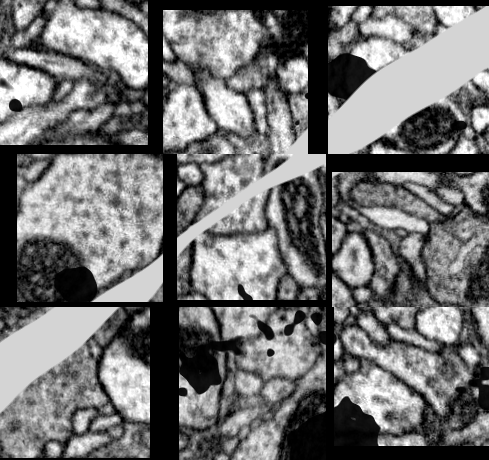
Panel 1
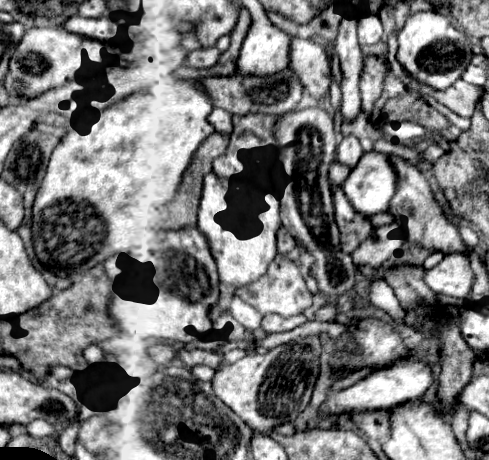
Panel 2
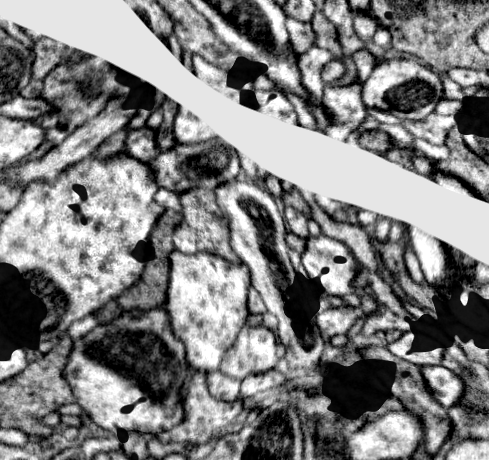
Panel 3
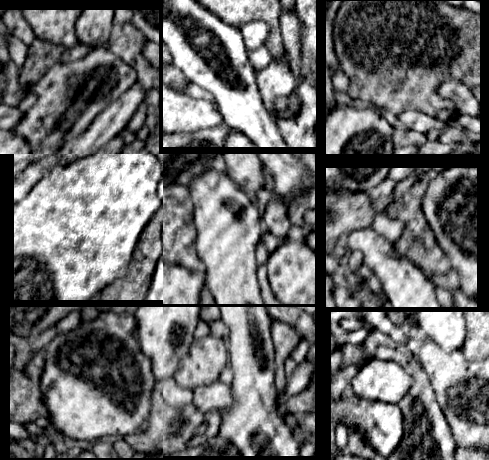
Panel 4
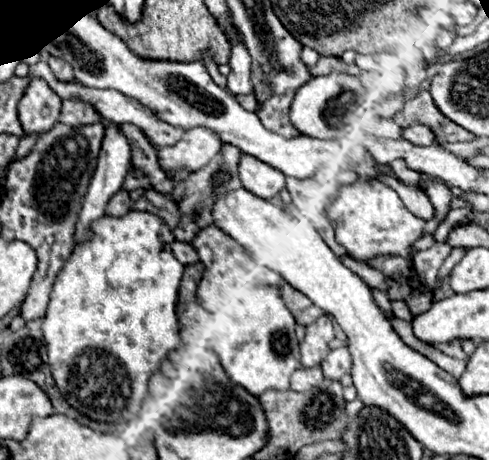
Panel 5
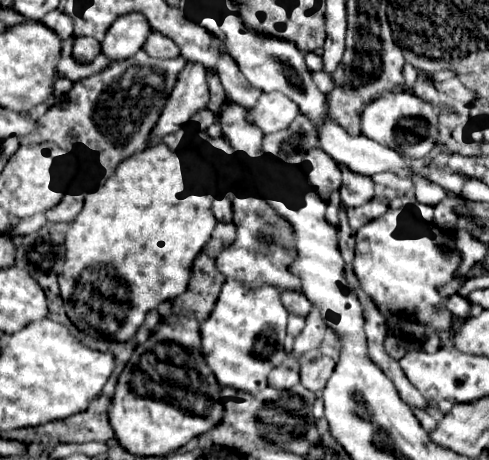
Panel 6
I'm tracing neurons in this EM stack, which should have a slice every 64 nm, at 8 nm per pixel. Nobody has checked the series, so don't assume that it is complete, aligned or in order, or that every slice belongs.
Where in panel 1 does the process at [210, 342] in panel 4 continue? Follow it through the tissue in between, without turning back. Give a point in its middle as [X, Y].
[286, 349]

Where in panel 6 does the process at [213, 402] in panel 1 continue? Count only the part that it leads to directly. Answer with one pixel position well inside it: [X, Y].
[159, 405]

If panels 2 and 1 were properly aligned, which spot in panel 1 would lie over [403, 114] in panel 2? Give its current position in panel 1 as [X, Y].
[386, 198]

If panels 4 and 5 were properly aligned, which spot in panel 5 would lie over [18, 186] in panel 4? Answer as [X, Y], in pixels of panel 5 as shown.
[37, 305]

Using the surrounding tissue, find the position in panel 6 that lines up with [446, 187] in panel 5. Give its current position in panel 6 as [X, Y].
[477, 247]

